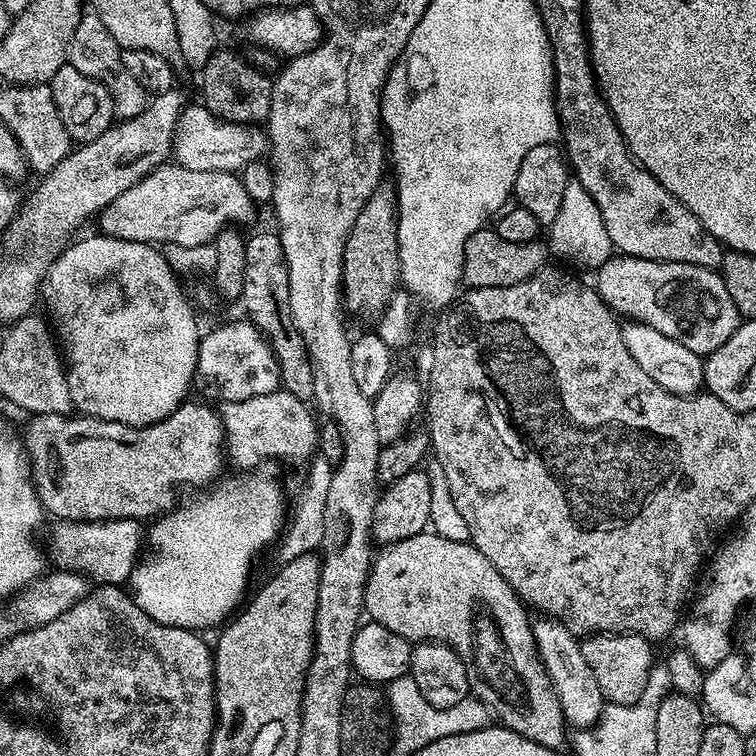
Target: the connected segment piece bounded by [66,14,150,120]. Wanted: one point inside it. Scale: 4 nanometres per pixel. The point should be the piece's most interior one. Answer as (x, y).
(93, 50)

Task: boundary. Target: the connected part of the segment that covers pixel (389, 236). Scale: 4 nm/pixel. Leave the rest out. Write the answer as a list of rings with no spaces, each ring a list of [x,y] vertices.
[[[381,179],[380,184],[366,198],[362,214],[354,221],[354,230],[346,238],[346,250],[342,258],[342,303],[349,313],[362,319],[379,317],[393,303],[396,284],[401,283],[398,258],[398,205],[396,185],[391,179]]]

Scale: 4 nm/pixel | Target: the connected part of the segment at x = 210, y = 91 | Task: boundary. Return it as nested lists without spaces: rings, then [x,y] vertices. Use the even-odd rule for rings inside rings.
[[[217,50],[213,56],[203,61],[204,73],[200,76],[202,103],[220,120],[235,124],[260,126],[270,114],[273,77],[267,76],[260,68],[255,68],[244,56],[236,52]]]

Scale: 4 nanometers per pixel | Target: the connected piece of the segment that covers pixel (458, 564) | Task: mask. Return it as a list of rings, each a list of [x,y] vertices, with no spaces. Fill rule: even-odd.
[[[432,530],[420,532],[414,538],[406,538],[399,540],[393,544],[385,544],[375,553],[372,561],[372,568],[368,571],[368,580],[364,584],[364,611],[367,619],[374,624],[386,626],[386,630],[394,630],[394,634],[402,634],[402,638],[413,642],[435,642],[450,646],[458,654],[458,658],[462,658],[462,662],[466,666],[466,674],[468,675],[468,687],[471,695],[475,699],[480,700],[493,717],[496,716],[503,727],[510,729],[511,732],[522,734],[526,738],[530,738],[530,742],[538,742],[538,746],[546,746],[557,750],[563,749],[566,744],[566,723],[563,716],[562,706],[559,704],[558,694],[555,692],[555,686],[552,685],[547,671],[543,663],[540,661],[539,652],[536,649],[535,636],[532,633],[533,621],[528,618],[525,605],[512,587],[506,582],[506,578],[502,578],[502,574],[498,574],[498,570],[494,566],[494,562],[490,562],[490,558],[486,558],[486,554],[482,554],[482,550],[478,550],[469,541],[451,541],[448,538],[437,536]]]

